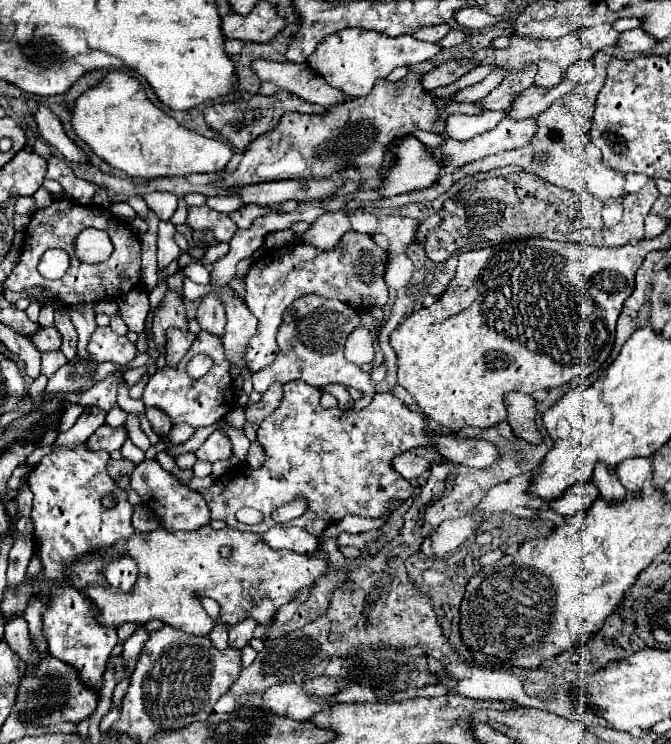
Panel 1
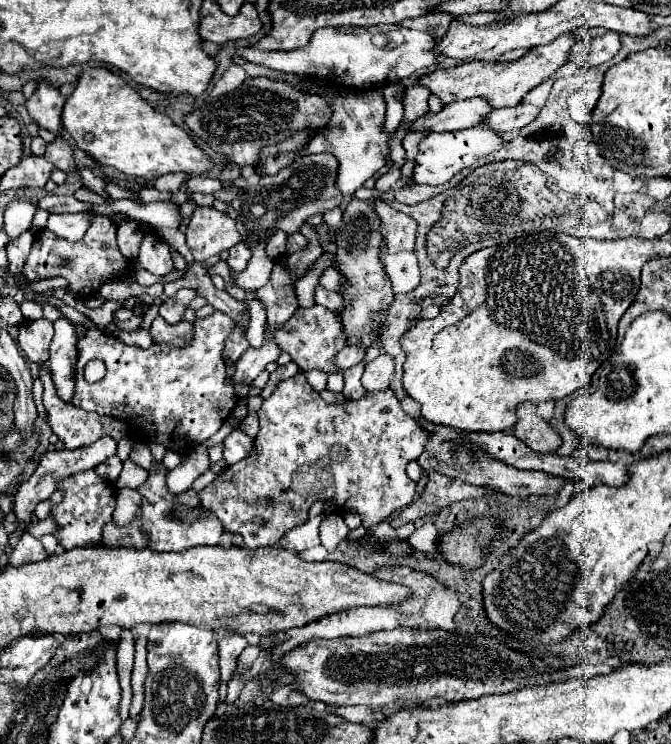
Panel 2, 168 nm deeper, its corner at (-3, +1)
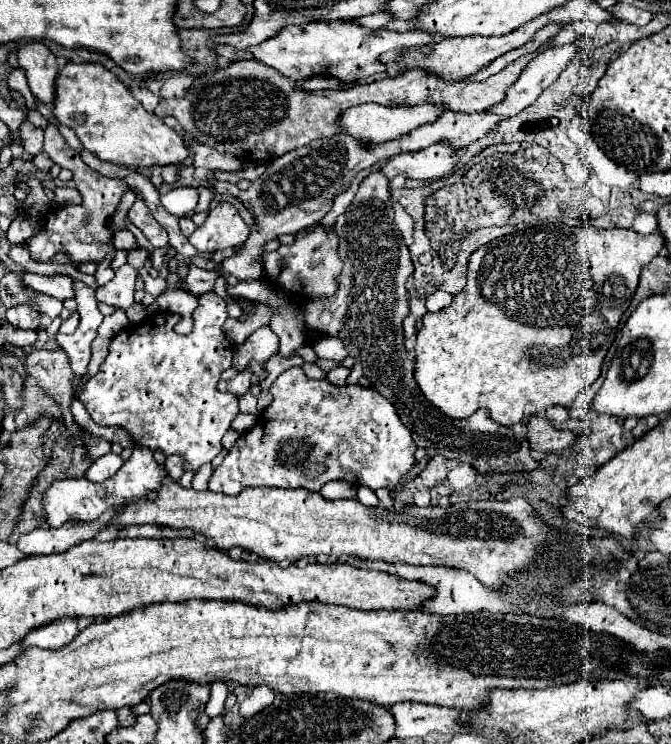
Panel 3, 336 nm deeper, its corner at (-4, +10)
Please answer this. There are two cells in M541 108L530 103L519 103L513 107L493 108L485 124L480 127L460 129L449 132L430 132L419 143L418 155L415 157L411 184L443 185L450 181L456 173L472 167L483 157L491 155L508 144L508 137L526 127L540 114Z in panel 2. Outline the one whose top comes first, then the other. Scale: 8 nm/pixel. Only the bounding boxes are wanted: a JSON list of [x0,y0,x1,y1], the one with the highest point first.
[[485,103,541,136],[410,124,508,186]]

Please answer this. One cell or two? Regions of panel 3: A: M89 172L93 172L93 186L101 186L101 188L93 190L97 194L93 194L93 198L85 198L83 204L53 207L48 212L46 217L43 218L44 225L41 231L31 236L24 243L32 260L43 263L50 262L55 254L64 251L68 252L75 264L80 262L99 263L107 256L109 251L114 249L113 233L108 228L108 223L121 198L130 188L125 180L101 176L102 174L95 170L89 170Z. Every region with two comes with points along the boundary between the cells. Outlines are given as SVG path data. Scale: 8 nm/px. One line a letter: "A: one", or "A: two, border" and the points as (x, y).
A: one

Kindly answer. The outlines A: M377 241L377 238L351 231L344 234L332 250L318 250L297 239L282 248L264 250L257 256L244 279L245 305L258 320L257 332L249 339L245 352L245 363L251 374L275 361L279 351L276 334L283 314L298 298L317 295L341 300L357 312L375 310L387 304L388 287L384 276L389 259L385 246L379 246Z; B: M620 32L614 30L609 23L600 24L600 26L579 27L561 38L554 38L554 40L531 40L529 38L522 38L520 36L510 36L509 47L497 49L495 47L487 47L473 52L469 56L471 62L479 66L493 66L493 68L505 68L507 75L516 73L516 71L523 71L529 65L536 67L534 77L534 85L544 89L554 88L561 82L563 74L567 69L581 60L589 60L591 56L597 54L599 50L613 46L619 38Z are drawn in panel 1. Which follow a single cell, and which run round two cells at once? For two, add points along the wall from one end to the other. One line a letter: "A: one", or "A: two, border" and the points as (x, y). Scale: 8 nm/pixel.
A: one
B: one

